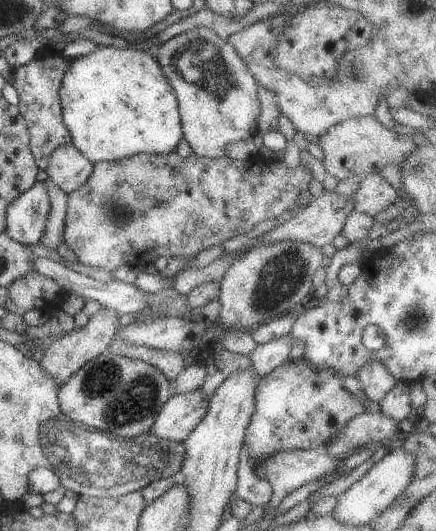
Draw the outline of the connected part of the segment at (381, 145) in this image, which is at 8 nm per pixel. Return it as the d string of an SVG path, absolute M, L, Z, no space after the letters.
M373 115L344 120L332 126L319 139L318 146L324 151L322 163L326 173L339 180L352 176L366 177L380 172L387 165L402 166L406 156L416 150L416 144L410 136L386 129Z

